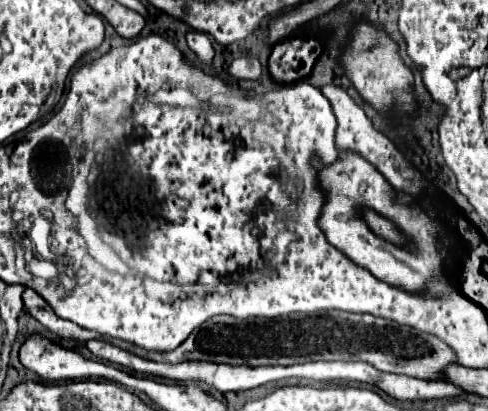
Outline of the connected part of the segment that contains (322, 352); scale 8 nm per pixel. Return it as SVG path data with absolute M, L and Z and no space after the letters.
M331 310L331 312L295 312L287 316L277 318L245 318L239 320L235 316L219 314L209 320L205 320L199 328L191 332L191 336L179 344L171 352L145 352L145 348L139 348L135 354L147 360L155 362L183 362L183 360L209 360L209 362L223 362L223 364L245 364L245 366L289 366L289 364L303 364L303 362L315 362L315 360L349 360L349 362L367 362L373 364L377 370L393 372L393 374L407 374L423 380L441 380L439 372L447 368L447 364L455 364L457 356L451 352L451 346L443 344L437 336L431 336L427 332L419 332L409 326L399 326L397 322L377 318L371 314L355 314L355 312L343 312L343 310Z

